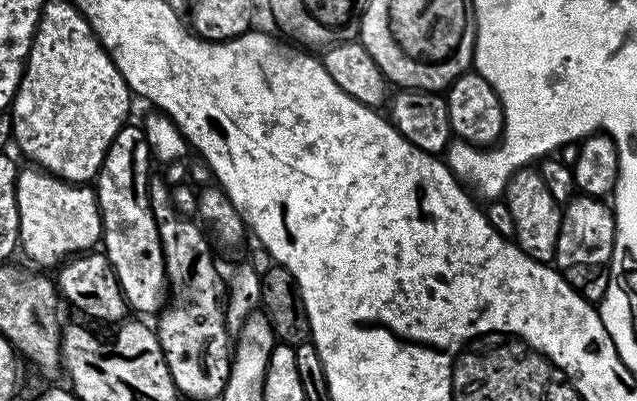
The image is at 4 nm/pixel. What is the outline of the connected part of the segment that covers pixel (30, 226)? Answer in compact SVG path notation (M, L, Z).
M40 168L21 169L16 176L20 212L21 251L25 250L40 266L52 266L93 249L101 241L104 225L100 219L100 203L91 185L66 182Z

